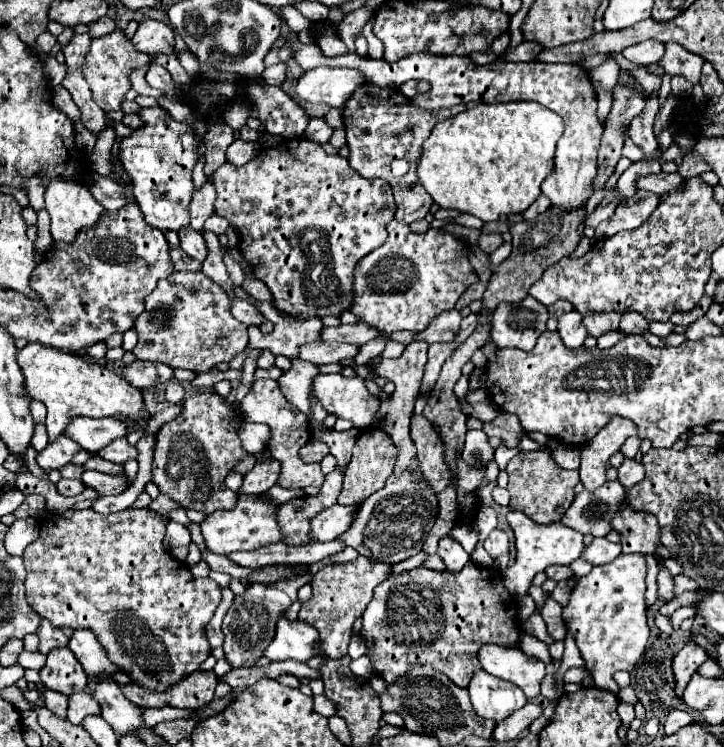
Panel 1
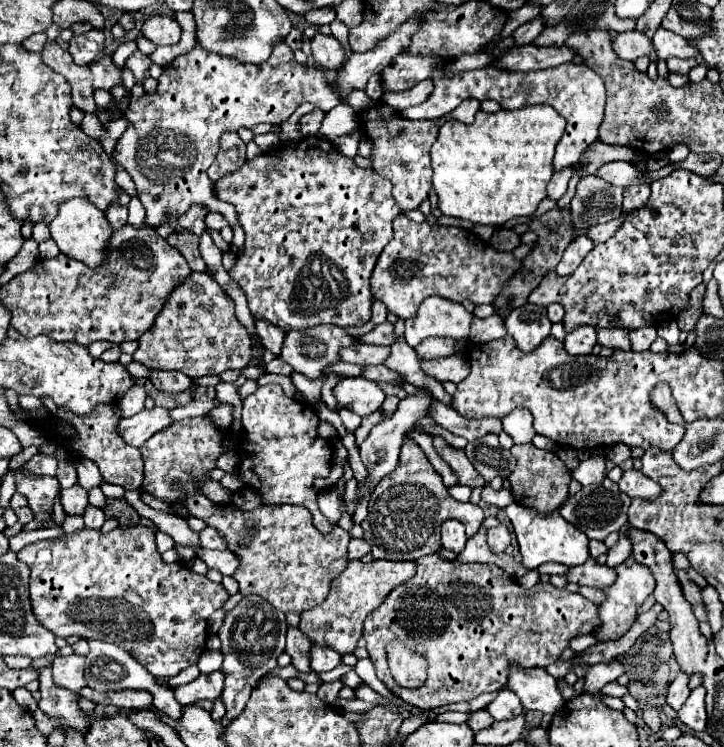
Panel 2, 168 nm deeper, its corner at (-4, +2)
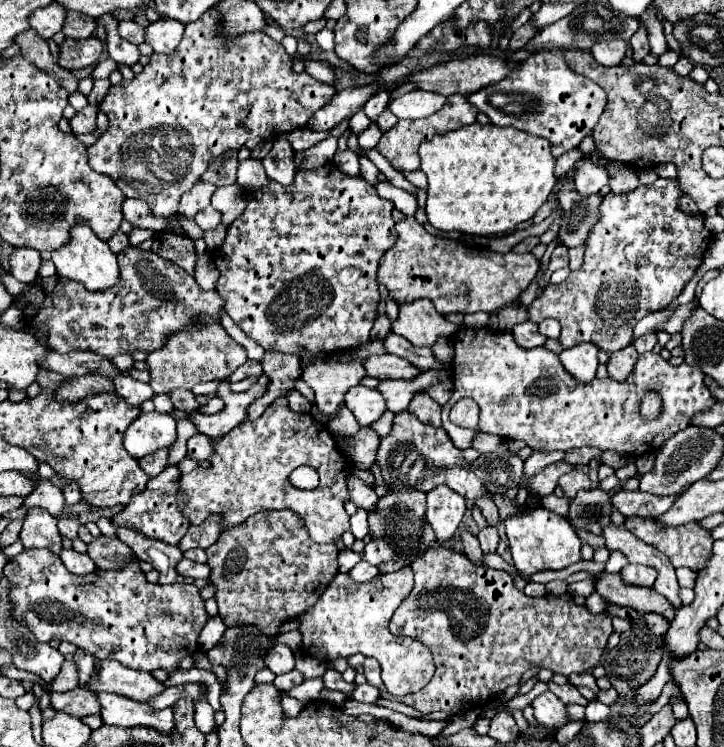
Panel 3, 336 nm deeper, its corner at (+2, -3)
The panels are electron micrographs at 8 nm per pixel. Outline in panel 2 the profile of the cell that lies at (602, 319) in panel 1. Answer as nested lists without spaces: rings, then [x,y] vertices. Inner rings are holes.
[[[608,327],[608,329],[596,329],[598,335],[598,343],[604,347],[612,347],[612,349],[630,349],[630,339],[628,339],[628,331],[624,327]]]

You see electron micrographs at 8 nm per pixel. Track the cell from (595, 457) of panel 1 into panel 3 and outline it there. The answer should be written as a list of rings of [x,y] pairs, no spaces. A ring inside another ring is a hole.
[[[574,470],[574,472],[564,474],[558,480],[558,486],[562,488],[562,492],[564,492],[566,498],[574,498],[578,494],[578,490],[588,490],[590,488],[590,478],[584,472]]]

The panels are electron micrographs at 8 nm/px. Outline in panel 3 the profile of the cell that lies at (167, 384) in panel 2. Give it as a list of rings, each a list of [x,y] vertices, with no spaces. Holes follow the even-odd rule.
[[[182,388],[176,390],[176,392],[172,392],[170,398],[172,398],[172,402],[174,402],[174,406],[176,406],[178,410],[184,410],[184,412],[188,412],[188,414],[200,410],[200,406],[202,406],[202,404],[198,404],[198,402],[194,400],[194,394],[192,394],[192,392],[182,390]]]

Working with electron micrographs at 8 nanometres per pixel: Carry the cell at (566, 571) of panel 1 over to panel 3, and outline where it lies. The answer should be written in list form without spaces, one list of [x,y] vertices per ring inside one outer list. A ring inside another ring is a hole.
[[[598,574],[596,592],[612,604],[632,608],[640,614],[656,612],[668,622],[672,622],[676,614],[676,608],[672,608],[670,600],[664,600],[664,596],[660,596],[654,588],[636,588],[632,584],[624,584],[624,580],[620,580],[620,574]]]

